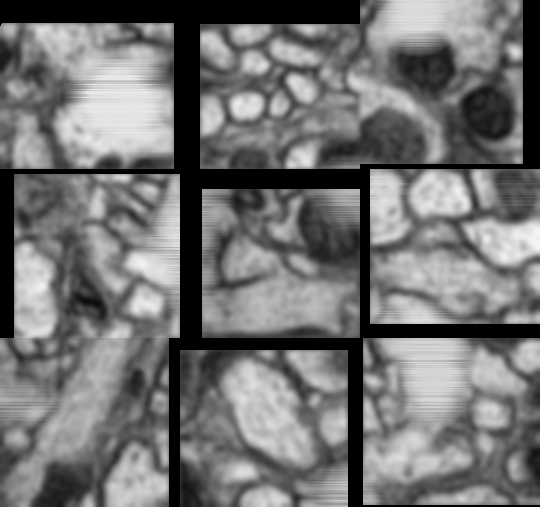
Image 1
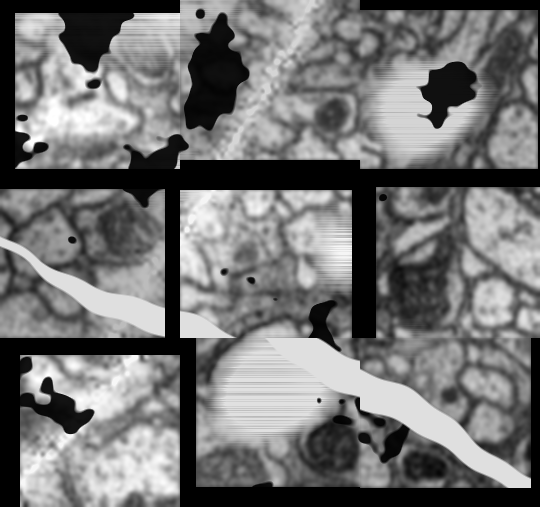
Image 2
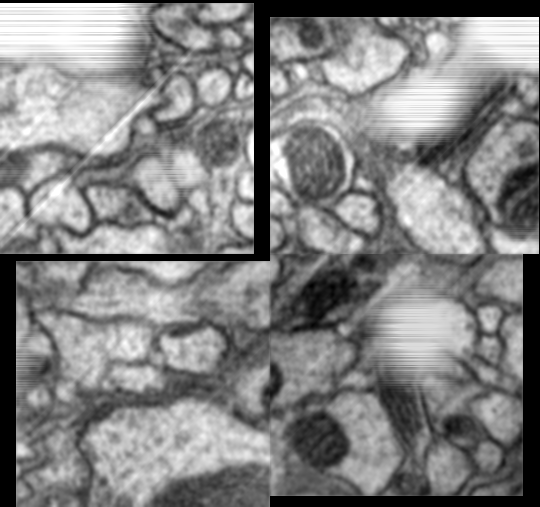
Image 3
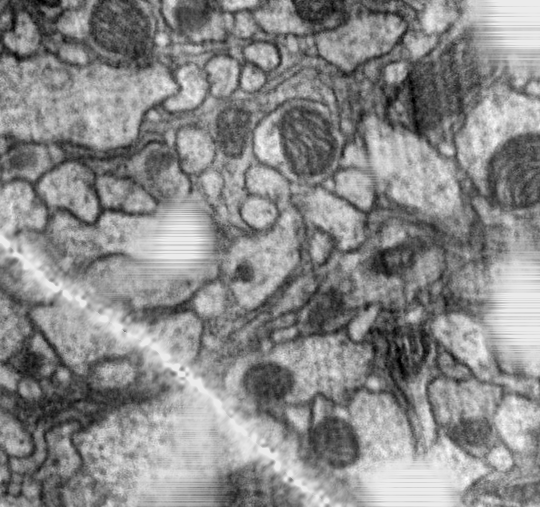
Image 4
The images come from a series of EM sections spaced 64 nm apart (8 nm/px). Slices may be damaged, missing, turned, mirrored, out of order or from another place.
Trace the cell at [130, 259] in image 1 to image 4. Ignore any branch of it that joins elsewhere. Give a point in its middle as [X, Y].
[519, 419]

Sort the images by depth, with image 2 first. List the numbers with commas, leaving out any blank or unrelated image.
2, 1, 3, 4

